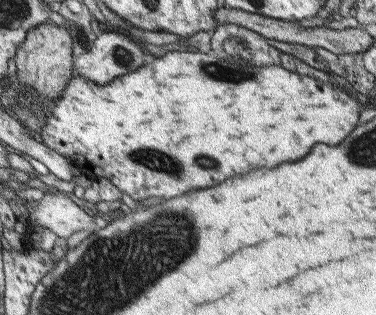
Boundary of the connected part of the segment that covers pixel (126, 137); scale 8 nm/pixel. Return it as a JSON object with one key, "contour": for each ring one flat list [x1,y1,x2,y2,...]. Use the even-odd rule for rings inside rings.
{"contour":[[168,53,146,65,142,71,120,77,110,85,92,83,92,79,75,76,61,97,59,107,48,108,41,135,43,142,71,161,90,167,94,179,108,177,134,200,150,197,174,199,190,189,204,189,224,183,228,177,248,173,258,167,272,169,280,163,292,163,310,153,316,143,338,145,358,125,360,105,344,89,318,83,282,67,242,67,222,59,210,65,204,53],[156,149,170,155,178,165,178,173,150,169,136,161,136,153]]}

